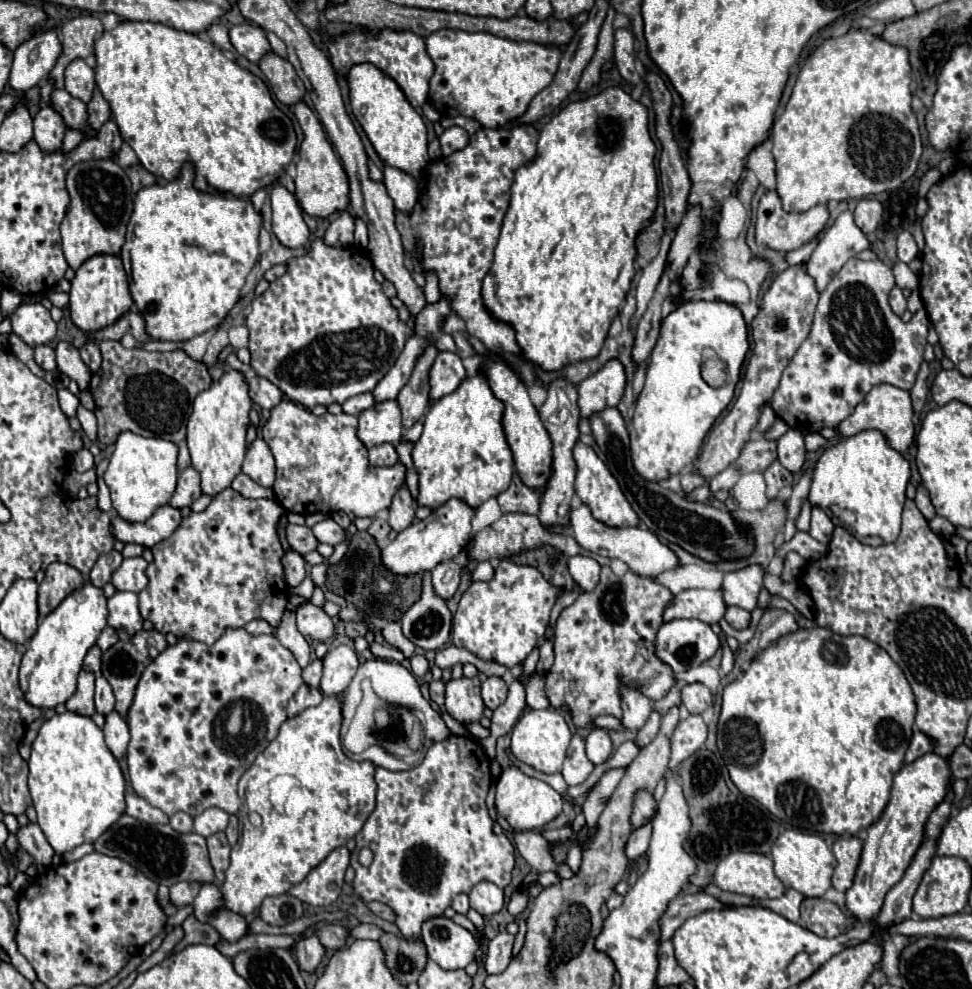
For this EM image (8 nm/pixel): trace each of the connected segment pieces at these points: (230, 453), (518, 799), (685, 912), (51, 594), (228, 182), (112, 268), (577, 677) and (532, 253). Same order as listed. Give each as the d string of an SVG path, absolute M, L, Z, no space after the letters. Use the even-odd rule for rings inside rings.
M226 370L218 382L196 396L194 410L188 420L188 448L192 456L192 466L202 476L204 494L214 496L222 492L240 474L246 454L250 408L252 400L248 396L248 382L244 372L240 370Z
M516 766L506 768L496 782L496 812L506 818L506 822L514 830L538 830L544 828L550 820L554 820L562 812L562 796L538 778L530 778L522 774Z
M706 892L700 894L682 894L676 900L670 902L666 914L660 920L660 928L662 928L662 938L660 940L670 940L672 934L676 932L678 926L684 924L686 918L692 918L696 914L702 914L706 910L716 910L722 908L724 904Z
M52 562L46 568L46 576L38 586L38 610L40 618L46 618L72 590L80 588L84 576L64 562Z
M122 22L96 40L94 52L98 60L94 68L96 86L108 100L122 138L154 176L172 182L178 178L180 168L190 162L194 166L196 190L224 192L240 198L274 186L280 172L294 158L298 138L292 120L274 104L268 86L196 34L152 22Z
M96 254L88 258L78 270L72 280L72 290L70 290L70 316L72 322L84 330L92 332L104 326L110 326L122 316L122 312L128 312L130 306L134 304L128 288L128 276L124 272L122 260L116 254Z
M604 566L598 586L590 592L582 592L556 622L554 664L546 672L546 696L550 706L568 706L574 726L588 728L596 716L622 716L620 680L650 700L666 696L676 684L676 678L674 670L656 656L654 638L664 624L662 614L672 600L674 594L656 580L630 570L624 576L616 576L610 566ZM570 682L576 682L578 696L572 696Z
M614 86L614 88L602 90L596 96L570 102L556 116L552 116L552 120L540 132L536 158L530 164L524 164L516 170L514 182L512 182L510 208L502 222L502 232L500 232L498 246L494 252L492 268L482 284L482 298L484 298L484 306L492 312L492 316L508 322L516 330L516 342L522 348L524 358L528 358L542 370L560 370L562 364L570 364L570 360L582 360L582 356L596 356L600 352L608 334L608 328L612 324L612 318L618 314L620 304L624 302L632 276L634 276L634 260L638 256L636 244L634 244L636 236L640 230L644 230L652 222L654 210L658 204L658 176L656 176L654 158L656 158L656 144L650 138L646 106L636 102L622 88Z

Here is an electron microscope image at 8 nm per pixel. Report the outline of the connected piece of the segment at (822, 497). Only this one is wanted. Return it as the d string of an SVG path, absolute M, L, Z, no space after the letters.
M864 430L838 440L822 452L812 470L808 500L824 512L828 510L840 526L850 530L862 542L874 536L882 542L894 542L900 532L908 480L908 460L888 444L880 430Z

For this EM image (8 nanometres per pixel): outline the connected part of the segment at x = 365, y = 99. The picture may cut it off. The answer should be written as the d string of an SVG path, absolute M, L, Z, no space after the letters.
M356 64L350 70L348 86L354 116L362 124L378 156L386 164L400 168L412 174L414 178L420 178L422 168L430 162L426 152L428 146L426 126L422 116L414 108L410 108L410 104L406 104L406 96L402 96L398 84L394 84L394 80L390 80L388 76L382 76L382 72L378 72L378 68L374 68L372 64Z

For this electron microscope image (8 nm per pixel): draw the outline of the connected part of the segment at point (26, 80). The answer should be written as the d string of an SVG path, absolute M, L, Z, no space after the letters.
M54 28L38 32L32 38L24 40L14 50L10 86L16 92L30 90L50 74L60 54L62 54L62 44Z

